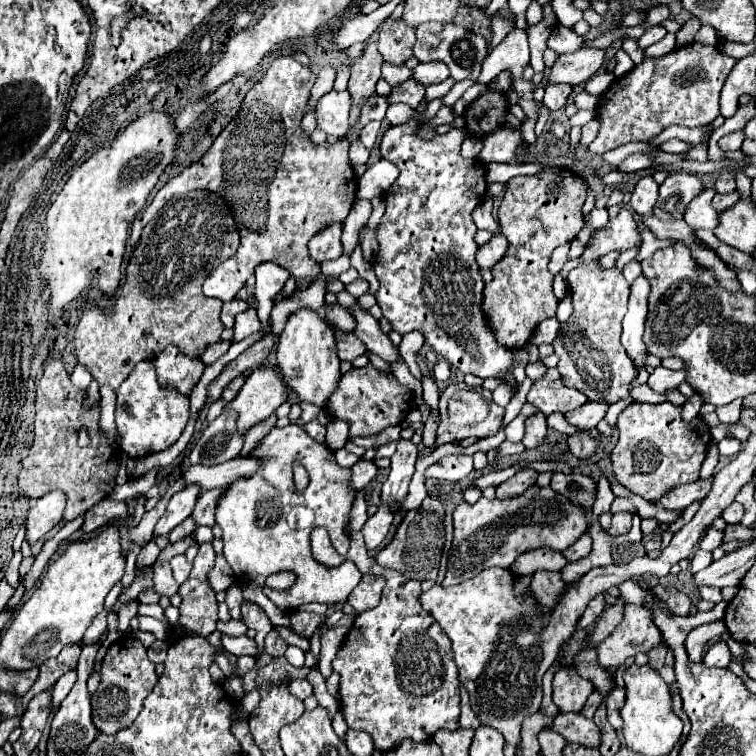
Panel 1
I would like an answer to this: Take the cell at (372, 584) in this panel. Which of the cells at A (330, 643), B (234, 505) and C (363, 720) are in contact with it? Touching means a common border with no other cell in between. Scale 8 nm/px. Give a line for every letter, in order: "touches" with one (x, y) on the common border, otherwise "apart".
A: apart
B: touches (354, 588)
C: touches (381, 592)

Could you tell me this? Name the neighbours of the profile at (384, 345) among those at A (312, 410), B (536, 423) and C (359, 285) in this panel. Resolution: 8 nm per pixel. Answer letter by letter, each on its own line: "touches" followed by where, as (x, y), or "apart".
A: apart
B: apart
C: touches (350, 293)

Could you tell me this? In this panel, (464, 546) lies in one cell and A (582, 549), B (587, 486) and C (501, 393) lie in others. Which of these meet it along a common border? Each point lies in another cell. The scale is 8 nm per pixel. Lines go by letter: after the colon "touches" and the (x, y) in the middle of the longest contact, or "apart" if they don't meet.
A: touches (574, 543)
B: touches (566, 497)
C: apart

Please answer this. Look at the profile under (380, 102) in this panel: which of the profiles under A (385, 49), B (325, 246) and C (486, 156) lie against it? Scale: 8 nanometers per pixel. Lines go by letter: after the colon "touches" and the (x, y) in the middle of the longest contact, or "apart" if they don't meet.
A: apart
B: apart
C: apart

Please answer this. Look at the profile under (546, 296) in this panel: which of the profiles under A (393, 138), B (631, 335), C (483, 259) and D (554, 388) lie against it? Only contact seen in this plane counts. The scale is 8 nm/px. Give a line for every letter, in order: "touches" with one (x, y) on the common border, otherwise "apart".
A: touches (490, 323)
B: apart
C: touches (506, 251)
D: apart

